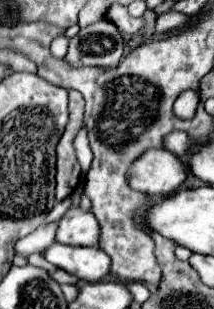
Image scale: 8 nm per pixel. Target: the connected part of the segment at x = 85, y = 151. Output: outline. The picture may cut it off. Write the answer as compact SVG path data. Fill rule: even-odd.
M85 127L79 131L79 135L75 139L75 151L77 151L77 159L79 159L79 165L81 165L83 173L87 173L93 155L91 155L91 149L89 149L89 143L87 143L87 131L85 131Z

